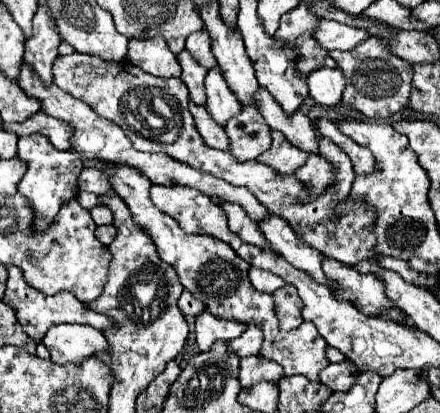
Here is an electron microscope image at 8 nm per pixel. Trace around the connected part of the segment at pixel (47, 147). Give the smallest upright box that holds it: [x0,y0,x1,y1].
[17,135,83,233]

